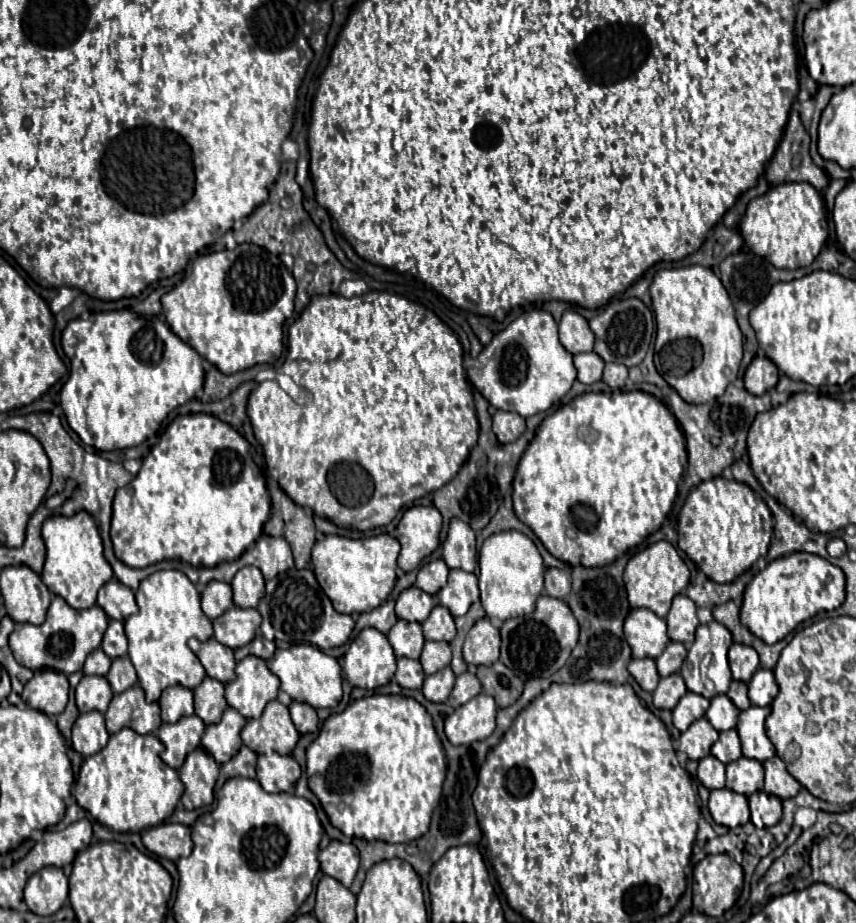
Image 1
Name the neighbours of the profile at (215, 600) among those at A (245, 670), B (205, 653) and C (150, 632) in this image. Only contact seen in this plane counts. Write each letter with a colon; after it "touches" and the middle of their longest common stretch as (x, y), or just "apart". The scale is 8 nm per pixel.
A: apart
B: apart
C: touches (201, 607)

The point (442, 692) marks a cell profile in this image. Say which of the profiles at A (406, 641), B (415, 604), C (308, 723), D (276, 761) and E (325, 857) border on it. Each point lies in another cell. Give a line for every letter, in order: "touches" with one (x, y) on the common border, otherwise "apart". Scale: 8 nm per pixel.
A: apart
B: apart
C: apart
D: apart
E: apart

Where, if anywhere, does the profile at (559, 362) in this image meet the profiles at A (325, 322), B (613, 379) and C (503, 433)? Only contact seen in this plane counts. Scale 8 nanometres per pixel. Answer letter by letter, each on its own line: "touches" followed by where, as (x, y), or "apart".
A: touches (468, 378)
B: apart
C: touches (512, 410)

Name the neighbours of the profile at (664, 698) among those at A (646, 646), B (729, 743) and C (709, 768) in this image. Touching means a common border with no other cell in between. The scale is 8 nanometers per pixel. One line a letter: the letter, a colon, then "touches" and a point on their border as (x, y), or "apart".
A: apart
B: apart
C: apart

